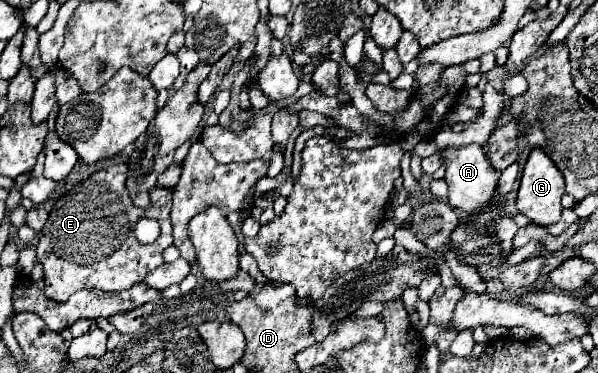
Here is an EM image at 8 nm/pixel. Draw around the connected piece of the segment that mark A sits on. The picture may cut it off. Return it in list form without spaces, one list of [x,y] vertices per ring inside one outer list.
[[[469,144],[469,146],[461,146],[461,148],[447,148],[443,152],[443,158],[445,158],[445,182],[449,184],[449,194],[447,194],[449,204],[453,208],[465,210],[469,214],[479,210],[479,206],[487,206],[493,198],[499,174],[491,168],[487,156],[483,154],[483,148],[479,144]]]

